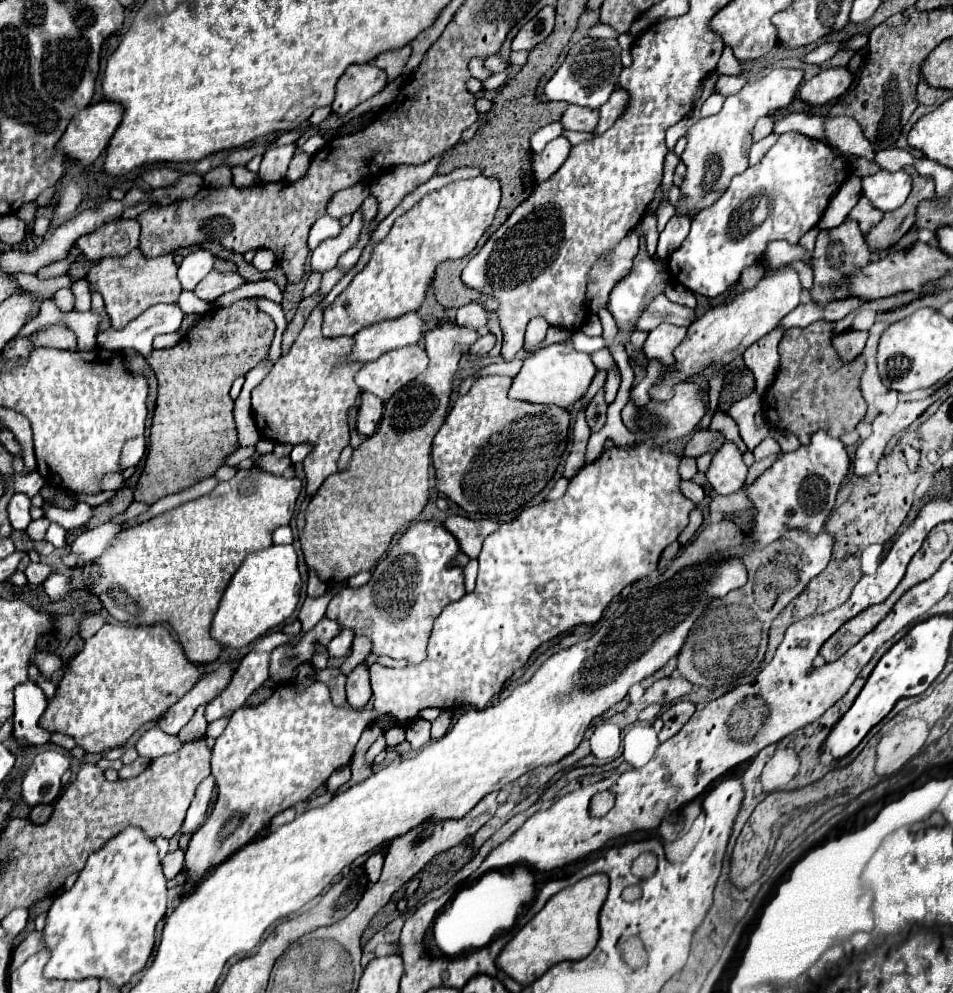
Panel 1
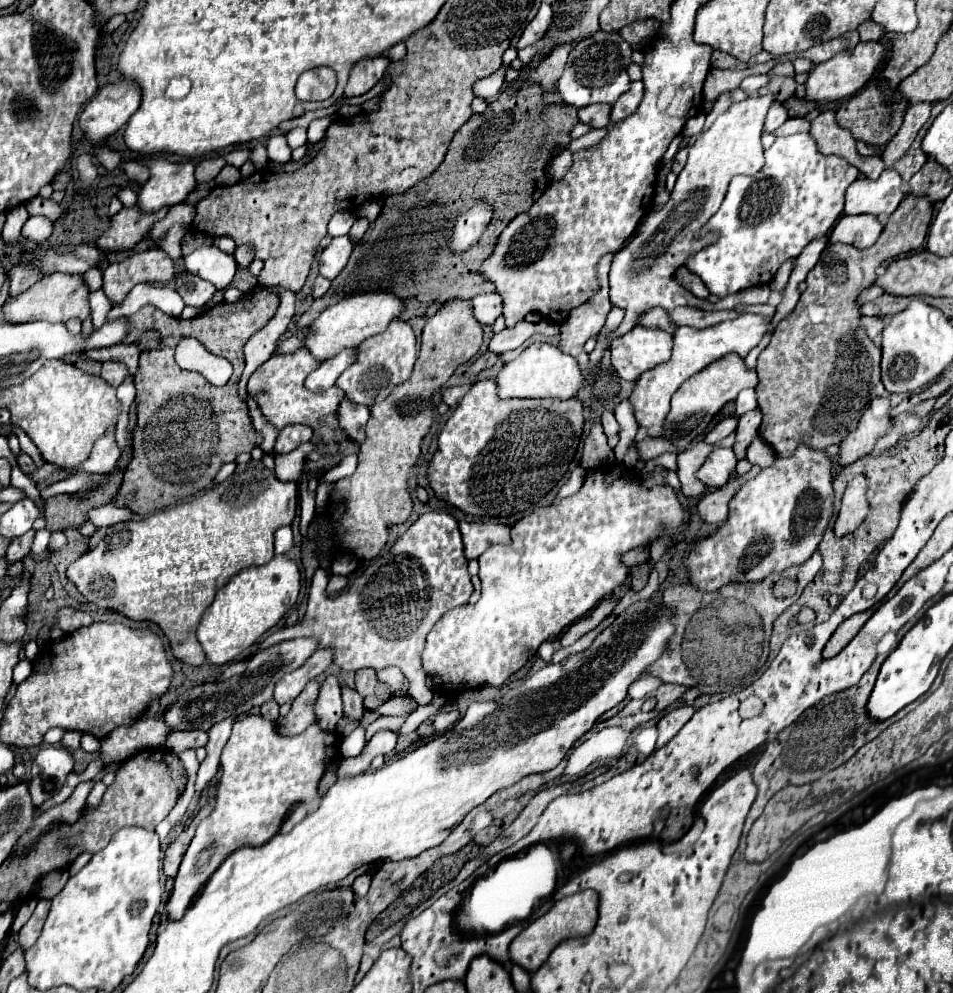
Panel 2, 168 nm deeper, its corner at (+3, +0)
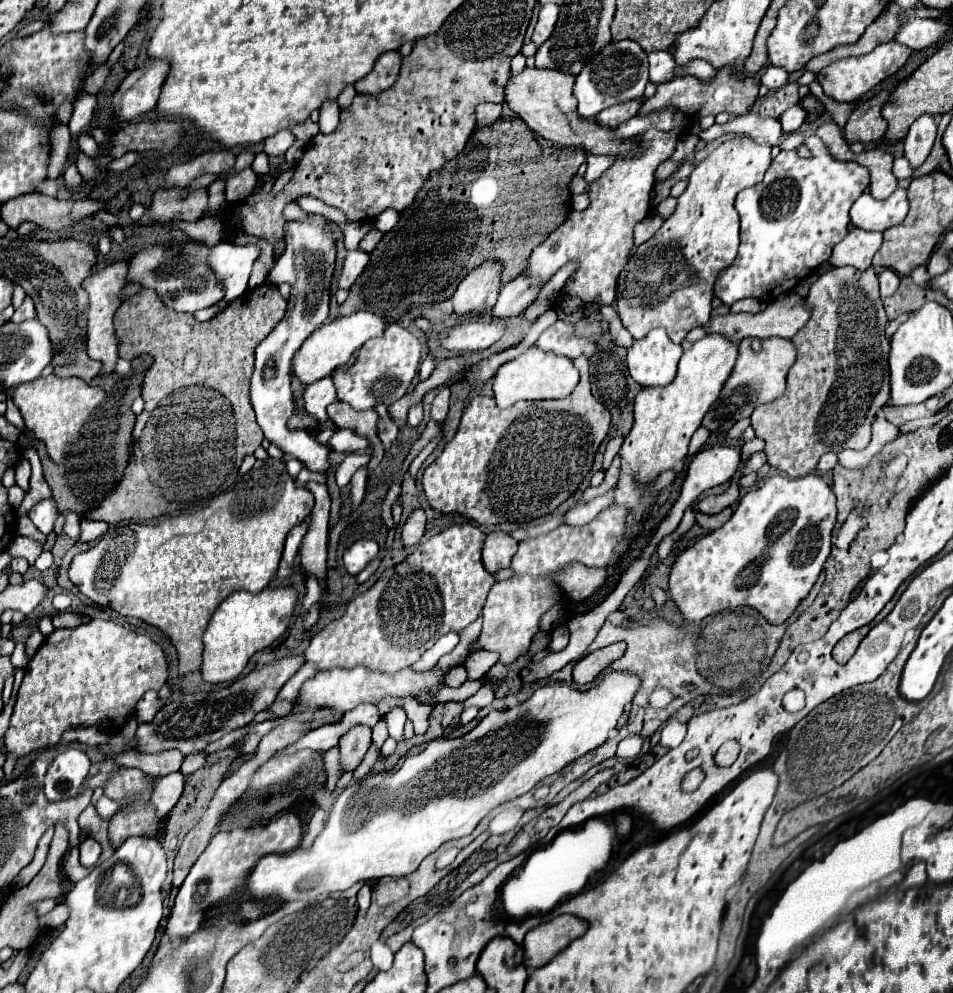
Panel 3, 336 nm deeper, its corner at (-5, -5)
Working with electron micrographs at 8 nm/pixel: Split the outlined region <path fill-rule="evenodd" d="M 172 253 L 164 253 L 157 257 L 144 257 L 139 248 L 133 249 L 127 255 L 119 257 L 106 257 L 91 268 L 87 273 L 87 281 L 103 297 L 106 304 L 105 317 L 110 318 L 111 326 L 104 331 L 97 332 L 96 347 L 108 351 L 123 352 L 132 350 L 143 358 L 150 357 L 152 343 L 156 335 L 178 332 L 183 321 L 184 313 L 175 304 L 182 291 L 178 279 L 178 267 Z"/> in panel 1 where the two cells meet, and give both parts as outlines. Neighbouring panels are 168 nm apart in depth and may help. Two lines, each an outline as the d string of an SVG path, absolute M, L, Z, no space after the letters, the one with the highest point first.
M139 248L127 255L106 257L87 273L87 281L103 297L106 304L105 317L110 318L114 329L122 329L145 309L160 303L175 303L182 291L178 279L178 267L172 253L164 253L157 257L144 257Z
M175 303L151 305L122 329L110 326L97 332L96 347L108 351L132 350L143 358L150 357L156 335L178 332L184 313Z

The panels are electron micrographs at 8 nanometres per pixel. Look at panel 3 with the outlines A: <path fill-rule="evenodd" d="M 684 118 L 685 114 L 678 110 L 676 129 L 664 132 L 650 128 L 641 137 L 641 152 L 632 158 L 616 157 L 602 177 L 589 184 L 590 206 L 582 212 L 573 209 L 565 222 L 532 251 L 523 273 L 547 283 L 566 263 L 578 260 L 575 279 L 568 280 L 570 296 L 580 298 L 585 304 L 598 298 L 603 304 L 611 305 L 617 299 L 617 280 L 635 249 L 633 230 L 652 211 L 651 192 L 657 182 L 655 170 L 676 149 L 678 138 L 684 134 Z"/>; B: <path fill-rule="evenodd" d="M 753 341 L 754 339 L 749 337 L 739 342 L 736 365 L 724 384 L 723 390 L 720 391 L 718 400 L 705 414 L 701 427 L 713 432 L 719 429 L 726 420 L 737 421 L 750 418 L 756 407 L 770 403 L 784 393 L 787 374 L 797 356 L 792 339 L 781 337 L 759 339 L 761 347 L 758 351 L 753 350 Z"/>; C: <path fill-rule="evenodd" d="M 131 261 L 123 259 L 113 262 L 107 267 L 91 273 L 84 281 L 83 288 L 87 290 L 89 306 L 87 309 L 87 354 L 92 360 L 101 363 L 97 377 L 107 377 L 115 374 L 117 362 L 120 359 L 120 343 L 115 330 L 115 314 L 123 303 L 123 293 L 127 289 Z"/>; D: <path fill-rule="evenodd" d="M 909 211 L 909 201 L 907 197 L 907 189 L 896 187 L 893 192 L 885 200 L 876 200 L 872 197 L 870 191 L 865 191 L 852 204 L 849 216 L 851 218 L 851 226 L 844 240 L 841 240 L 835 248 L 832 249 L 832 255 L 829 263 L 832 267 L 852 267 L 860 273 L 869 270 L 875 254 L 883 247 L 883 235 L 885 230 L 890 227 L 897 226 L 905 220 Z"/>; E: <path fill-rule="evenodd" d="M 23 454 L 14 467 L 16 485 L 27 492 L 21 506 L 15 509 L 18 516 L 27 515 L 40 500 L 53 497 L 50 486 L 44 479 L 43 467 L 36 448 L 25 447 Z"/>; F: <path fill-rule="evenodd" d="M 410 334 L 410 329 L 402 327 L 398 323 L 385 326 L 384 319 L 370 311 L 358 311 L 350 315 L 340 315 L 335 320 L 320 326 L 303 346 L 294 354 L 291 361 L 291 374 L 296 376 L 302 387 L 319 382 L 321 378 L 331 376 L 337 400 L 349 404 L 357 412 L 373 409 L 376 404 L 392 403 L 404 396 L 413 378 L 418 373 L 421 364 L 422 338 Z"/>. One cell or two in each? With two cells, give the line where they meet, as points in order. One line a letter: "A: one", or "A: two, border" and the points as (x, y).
A: one
B: one
C: one
D: two, border (851, 226), (860, 227), (868, 231), (881, 231), (883, 233)
E: two, border (23, 456), (29, 461), (31, 466), (28, 492)
F: two, border (386, 327), (382, 334), (368, 339), (344, 363), (338, 365), (330, 373), (331, 375)

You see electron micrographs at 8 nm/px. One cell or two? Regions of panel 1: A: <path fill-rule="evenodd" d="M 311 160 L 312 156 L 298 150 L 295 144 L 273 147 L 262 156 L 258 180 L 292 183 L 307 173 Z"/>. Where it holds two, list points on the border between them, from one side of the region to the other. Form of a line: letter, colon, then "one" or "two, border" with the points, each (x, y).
A: two, border (299, 150), (289, 161), (286, 168), (287, 171), (284, 174), (285, 179)

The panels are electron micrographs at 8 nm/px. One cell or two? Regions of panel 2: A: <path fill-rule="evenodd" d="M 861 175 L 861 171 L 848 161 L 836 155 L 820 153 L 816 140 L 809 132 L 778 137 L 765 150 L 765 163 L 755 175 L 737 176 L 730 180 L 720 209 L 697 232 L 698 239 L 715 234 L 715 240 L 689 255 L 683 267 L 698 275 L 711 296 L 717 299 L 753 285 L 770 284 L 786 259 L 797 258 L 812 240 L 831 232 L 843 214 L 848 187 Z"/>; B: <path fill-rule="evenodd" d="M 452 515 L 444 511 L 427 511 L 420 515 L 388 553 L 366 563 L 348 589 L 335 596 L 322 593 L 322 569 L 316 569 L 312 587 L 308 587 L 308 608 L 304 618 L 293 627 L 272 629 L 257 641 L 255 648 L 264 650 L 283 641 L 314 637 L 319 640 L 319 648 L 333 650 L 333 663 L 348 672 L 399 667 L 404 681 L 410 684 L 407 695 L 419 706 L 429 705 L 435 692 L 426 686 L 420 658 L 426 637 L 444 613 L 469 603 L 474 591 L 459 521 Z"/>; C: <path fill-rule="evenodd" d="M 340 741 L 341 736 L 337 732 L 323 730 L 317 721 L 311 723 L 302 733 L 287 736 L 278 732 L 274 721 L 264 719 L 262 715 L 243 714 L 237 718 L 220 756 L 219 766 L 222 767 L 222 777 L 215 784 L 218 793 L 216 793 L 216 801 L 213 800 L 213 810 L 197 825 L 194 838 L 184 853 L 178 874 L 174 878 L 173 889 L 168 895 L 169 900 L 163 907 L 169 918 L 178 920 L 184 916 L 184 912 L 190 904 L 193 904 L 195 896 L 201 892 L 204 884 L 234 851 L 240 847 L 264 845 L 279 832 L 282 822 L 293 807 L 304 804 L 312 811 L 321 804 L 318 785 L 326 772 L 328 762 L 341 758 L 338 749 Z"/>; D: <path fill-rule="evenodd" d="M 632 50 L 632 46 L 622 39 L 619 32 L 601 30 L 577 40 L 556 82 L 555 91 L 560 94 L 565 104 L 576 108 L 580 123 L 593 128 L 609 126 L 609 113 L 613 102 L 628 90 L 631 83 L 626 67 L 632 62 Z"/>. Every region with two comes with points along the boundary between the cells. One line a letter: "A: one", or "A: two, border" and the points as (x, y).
A: one
B: one
C: one
D: two, border (611, 105), (608, 103), (594, 103), (576, 109)

